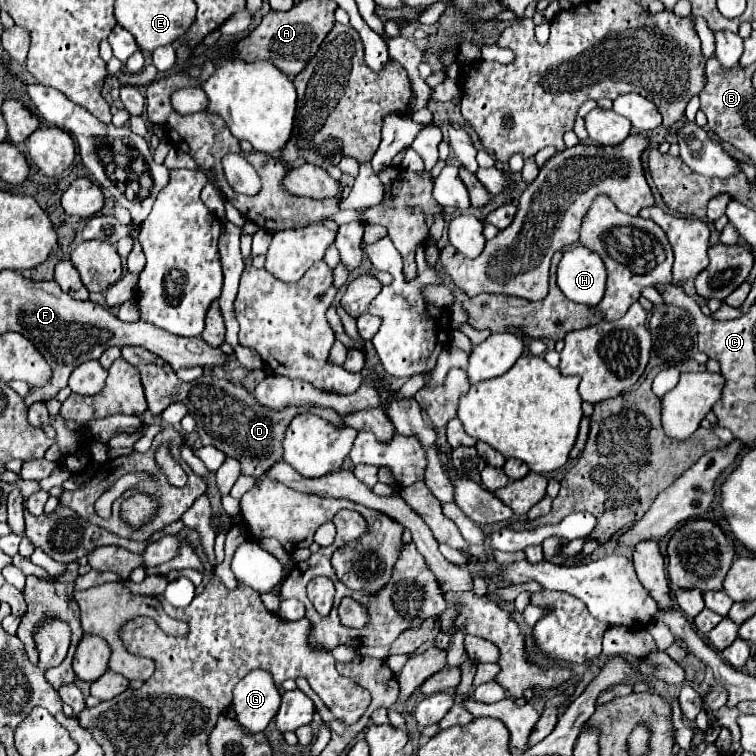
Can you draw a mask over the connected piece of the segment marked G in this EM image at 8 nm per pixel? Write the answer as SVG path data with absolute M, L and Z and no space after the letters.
M255 669L247 673L233 689L235 721L241 725L241 731L249 735L265 731L279 709L279 701L281 695L267 671Z

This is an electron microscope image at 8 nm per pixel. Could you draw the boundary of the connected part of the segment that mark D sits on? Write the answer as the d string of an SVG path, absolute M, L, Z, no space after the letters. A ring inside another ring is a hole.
M123 347L123 359L135 365L141 371L141 381L145 387L149 411L153 415L161 415L165 407L171 403L185 403L193 419L197 421L197 433L203 445L213 445L225 453L225 457L233 457L241 463L241 474L251 477L263 477L265 469L271 469L275 461L283 459L281 441L289 421L295 415L305 413L303 407L287 407L287 409L265 409L257 405L257 399L237 383L227 379L217 379L213 375L203 375L191 383L181 381L173 367L157 357L155 353L141 347Z

